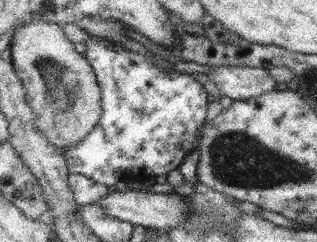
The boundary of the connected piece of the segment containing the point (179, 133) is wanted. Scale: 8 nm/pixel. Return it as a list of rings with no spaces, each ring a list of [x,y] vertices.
[[[88,35],[83,42],[85,45],[84,55],[87,57],[88,63],[93,67],[93,72],[95,72],[97,76],[97,83],[99,83],[101,87],[101,108],[104,110],[104,115],[100,116],[100,120],[98,120],[96,126],[93,127],[93,130],[89,132],[79,144],[63,151],[62,156],[65,159],[68,172],[90,178],[95,184],[102,184],[103,186],[113,189],[114,184],[117,184],[119,180],[123,181],[123,178],[127,178],[127,176],[139,176],[139,174],[143,174],[143,176],[147,178],[154,177],[159,180],[159,174],[167,174],[171,172],[171,170],[175,170],[177,164],[179,164],[183,158],[186,158],[185,154],[191,152],[193,142],[195,142],[195,132],[197,132],[199,126],[203,124],[203,118],[205,118],[205,112],[207,112],[207,110],[205,110],[205,108],[207,108],[207,94],[205,94],[205,90],[201,88],[201,84],[197,84],[190,75],[175,72],[171,68],[160,70],[159,67],[153,65],[143,54],[126,49],[118,45],[117,42],[108,41],[107,39],[96,40],[91,35]]]

